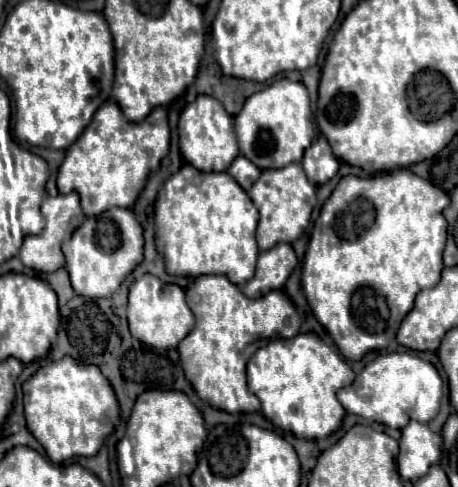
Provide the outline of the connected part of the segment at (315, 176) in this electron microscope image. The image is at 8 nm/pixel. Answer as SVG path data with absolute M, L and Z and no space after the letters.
M320 136L306 150L306 154L302 158L302 168L306 172L306 178L310 178L310 182L314 186L318 186L318 184L324 184L324 182L332 180L338 174L340 160L332 154L332 148L326 142L326 138Z

